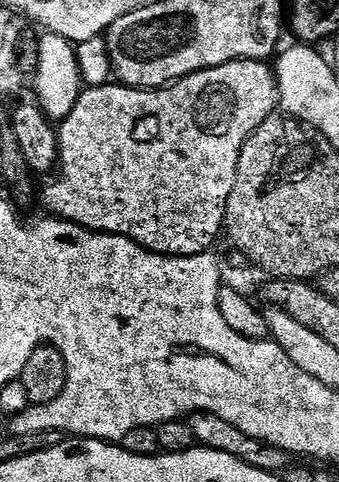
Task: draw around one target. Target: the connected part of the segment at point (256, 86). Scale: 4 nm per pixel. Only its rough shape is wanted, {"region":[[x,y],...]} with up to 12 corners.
{"region":[[259,59],[85,86],[49,216],[155,255],[222,235]]}

